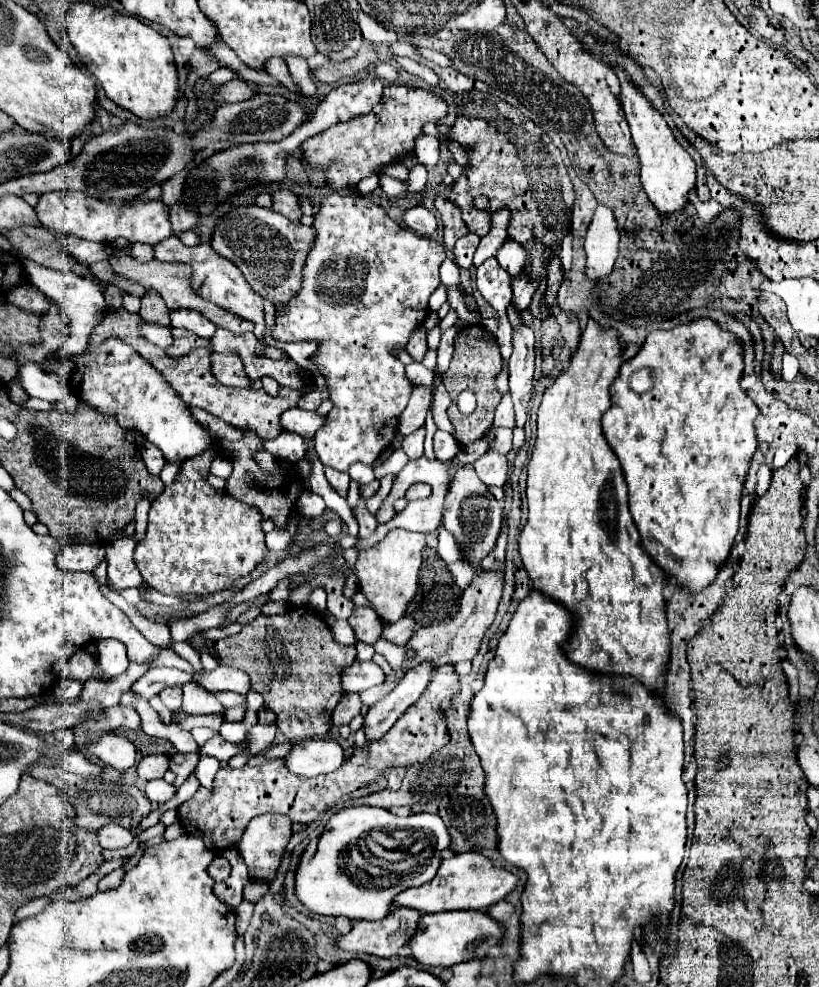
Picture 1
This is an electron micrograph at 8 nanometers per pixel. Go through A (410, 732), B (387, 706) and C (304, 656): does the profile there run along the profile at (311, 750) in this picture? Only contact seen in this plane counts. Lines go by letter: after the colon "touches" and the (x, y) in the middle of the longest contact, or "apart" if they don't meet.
A: touches (308, 776)
B: apart
C: touches (311, 738)

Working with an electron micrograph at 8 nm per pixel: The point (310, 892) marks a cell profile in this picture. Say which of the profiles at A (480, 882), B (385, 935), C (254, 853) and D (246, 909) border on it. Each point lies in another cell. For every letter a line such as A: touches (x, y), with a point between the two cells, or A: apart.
A: touches (417, 886)
B: touches (374, 919)
C: apart
D: apart

